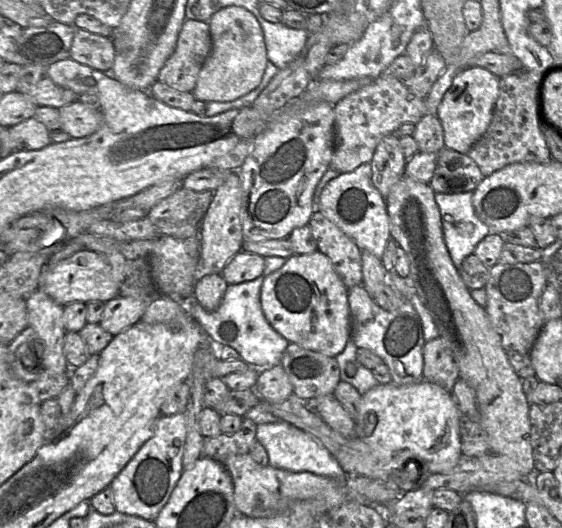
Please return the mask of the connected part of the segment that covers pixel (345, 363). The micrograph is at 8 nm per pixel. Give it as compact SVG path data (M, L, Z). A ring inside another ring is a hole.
M349 339L343 351L335 358L340 369L340 381L353 385L363 395L380 383L375 379L372 370L357 361L357 350L355 343Z

